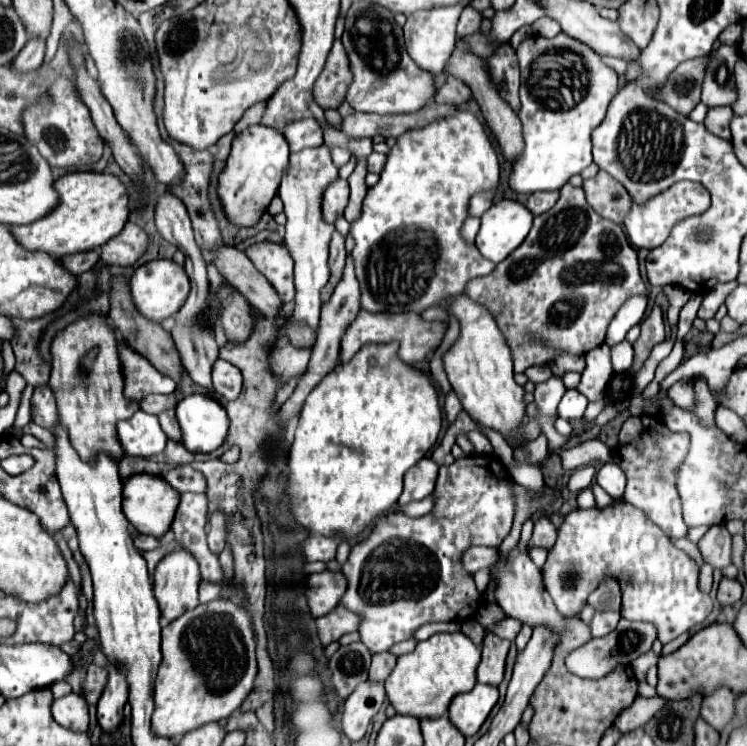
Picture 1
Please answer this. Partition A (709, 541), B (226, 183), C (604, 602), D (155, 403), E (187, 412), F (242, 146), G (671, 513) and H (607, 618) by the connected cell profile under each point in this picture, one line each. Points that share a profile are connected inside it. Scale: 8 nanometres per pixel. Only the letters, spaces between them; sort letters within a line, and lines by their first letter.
A
B F
C
D
E
G
H

